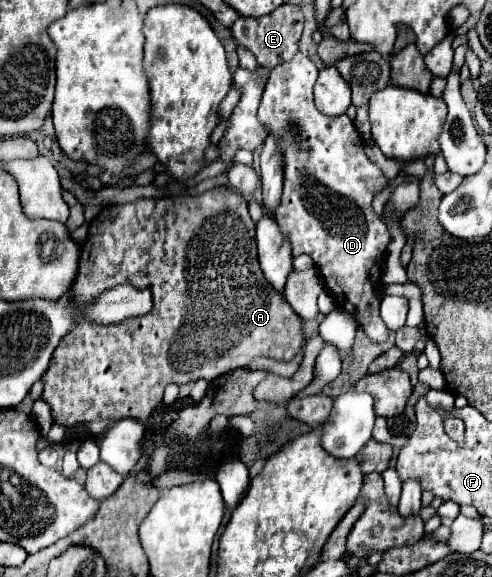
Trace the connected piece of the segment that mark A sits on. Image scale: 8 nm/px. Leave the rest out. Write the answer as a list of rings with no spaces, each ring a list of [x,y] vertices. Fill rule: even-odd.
[[[227,186],[207,190],[199,196],[139,198],[129,204],[105,206],[89,224],[89,236],[81,246],[79,272],[71,284],[71,296],[81,304],[93,302],[99,294],[119,284],[131,284],[137,290],[151,288],[151,312],[109,326],[77,316],[75,328],[61,340],[49,370],[41,378],[45,384],[41,398],[51,406],[55,422],[85,426],[95,438],[101,436],[111,422],[123,418],[147,420],[155,406],[161,404],[163,390],[169,382],[181,386],[199,378],[215,380],[257,356],[291,360],[303,344],[299,316],[261,274],[255,224],[249,218],[247,200]]]

